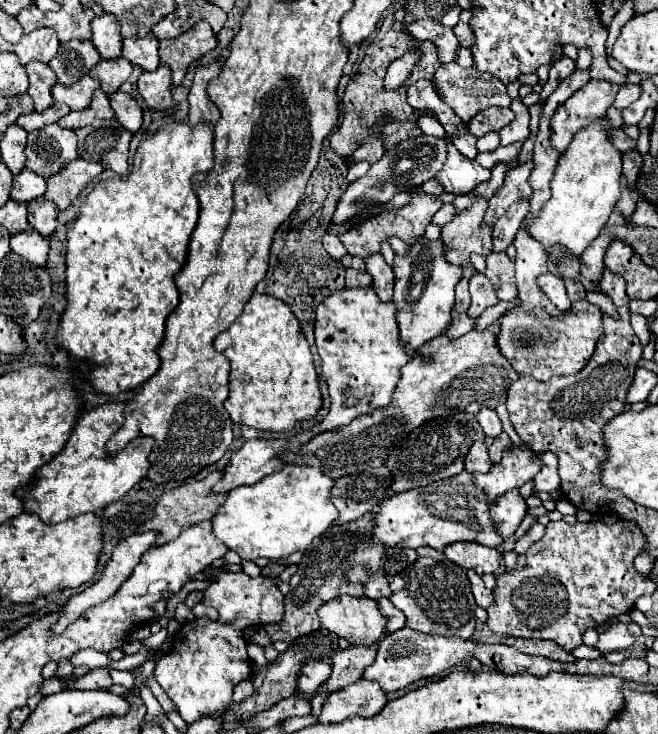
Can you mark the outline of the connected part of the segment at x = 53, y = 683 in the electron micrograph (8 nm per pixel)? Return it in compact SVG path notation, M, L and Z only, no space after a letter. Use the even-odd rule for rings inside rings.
M51 677L51 679L47 679L47 681L43 683L41 693L43 693L43 695L53 695L53 693L59 693L59 691L63 691L69 683L71 683L71 681L65 681L65 679L61 679L61 677Z

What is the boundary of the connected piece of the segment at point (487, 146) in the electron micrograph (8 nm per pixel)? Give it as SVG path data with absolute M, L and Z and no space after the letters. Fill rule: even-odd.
M492 131L478 138L477 149L479 152L491 152L500 145L500 137L498 131Z

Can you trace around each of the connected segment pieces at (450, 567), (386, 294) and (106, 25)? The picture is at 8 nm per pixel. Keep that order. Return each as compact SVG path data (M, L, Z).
M419 557L409 569L391 579L389 587L393 589L393 595L389 597L389 601L405 613L407 627L415 631L469 639L475 631L477 609L475 599L471 599L469 585L471 583L467 583L467 571L463 567L455 567L455 563L447 559L435 561L431 557Z
M375 253L365 259L367 263L367 273L373 279L373 289L381 301L391 301L393 299L393 285L395 285L395 275L393 269L385 263L385 259Z
M105 13L103 17L95 17L91 23L93 29L93 45L101 53L103 59L117 59L121 57L123 37L119 33L119 23L113 15Z

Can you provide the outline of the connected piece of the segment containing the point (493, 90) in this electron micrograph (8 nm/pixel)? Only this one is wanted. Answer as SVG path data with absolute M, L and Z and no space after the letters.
M447 63L435 71L435 79L437 79L439 95L443 95L443 101L463 121L471 121L471 117L475 117L479 111L483 111L487 107L493 107L493 105L509 107L511 105L507 87L503 83L499 83L499 79L495 79L493 75L487 75L485 71L475 71L475 67L464 68L461 65L455 65L455 63Z

